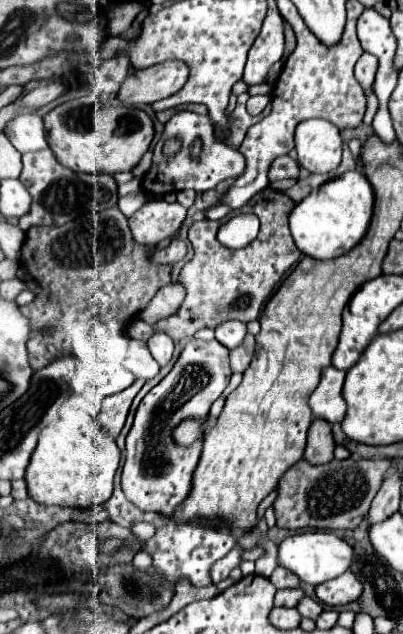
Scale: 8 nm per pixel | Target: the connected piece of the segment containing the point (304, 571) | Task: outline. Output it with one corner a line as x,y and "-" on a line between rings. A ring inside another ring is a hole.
307,531
301,535
293,535
279,545
279,565
293,571
303,583
309,585
321,585
345,573
353,563
353,555
355,555
353,547
347,541
339,539
333,533
323,533
323,531

